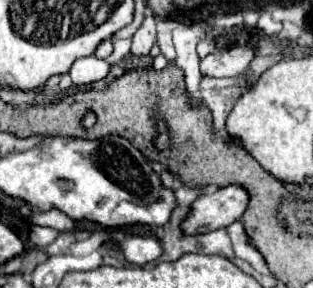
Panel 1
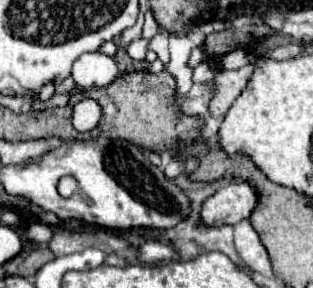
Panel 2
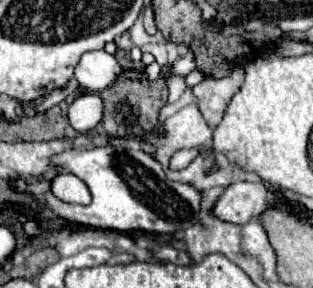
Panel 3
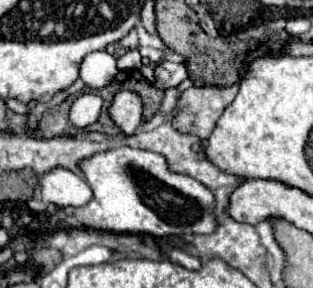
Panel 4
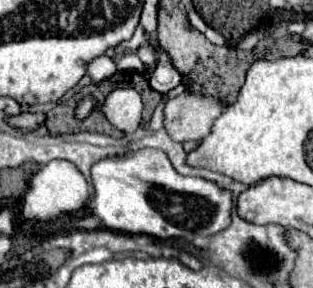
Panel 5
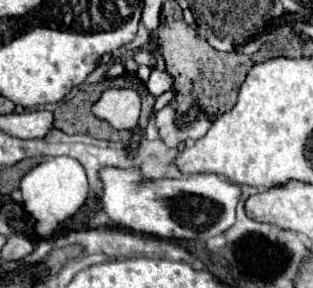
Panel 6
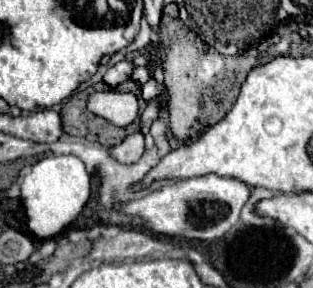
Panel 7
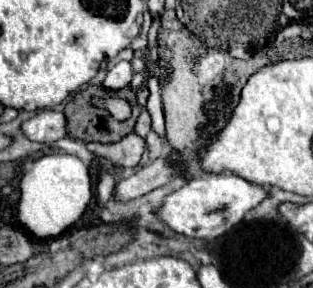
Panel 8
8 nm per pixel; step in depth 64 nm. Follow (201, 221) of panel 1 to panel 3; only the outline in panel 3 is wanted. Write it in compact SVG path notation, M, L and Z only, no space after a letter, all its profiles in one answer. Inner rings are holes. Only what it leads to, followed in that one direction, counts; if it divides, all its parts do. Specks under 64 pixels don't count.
M264 182L230 184L216 200L212 214L224 222L246 224L252 216L260 216L264 208L276 204L278 194Z

